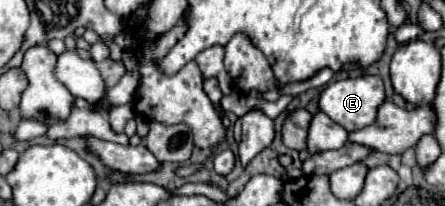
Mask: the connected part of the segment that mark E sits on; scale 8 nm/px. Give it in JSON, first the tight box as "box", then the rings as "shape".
{"box":[319,76,385,132],"shape":[[[357,76],[357,78],[343,78],[337,82],[331,82],[321,98],[319,98],[319,110],[325,112],[331,120],[341,124],[347,132],[357,132],[365,126],[375,124],[377,120],[377,108],[385,102],[385,86],[379,76]]]}

